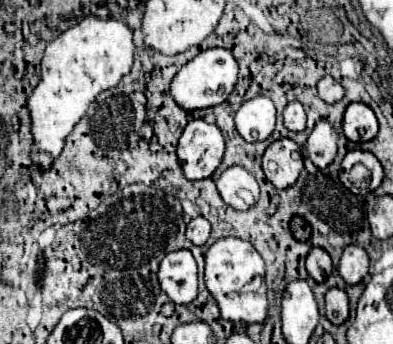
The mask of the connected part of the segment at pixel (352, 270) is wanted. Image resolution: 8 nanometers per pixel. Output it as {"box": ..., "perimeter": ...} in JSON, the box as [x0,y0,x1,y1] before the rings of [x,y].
{"box":[339,245,369,285],"perimeter":[[[347,245],[341,261],[339,261],[339,275],[347,285],[357,285],[369,273],[369,257],[367,251],[357,245]]]}

